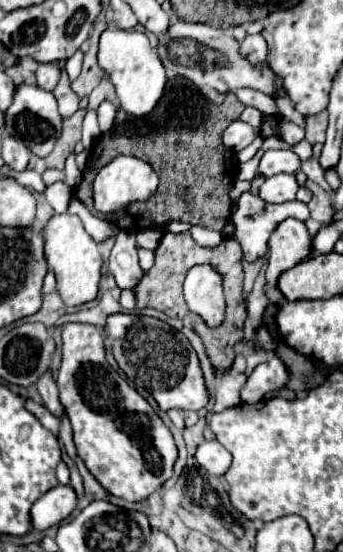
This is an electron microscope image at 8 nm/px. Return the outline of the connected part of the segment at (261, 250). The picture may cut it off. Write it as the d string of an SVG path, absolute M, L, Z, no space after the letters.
M242 193L238 199L238 211L232 215L232 223L236 227L236 241L242 245L242 253L246 261L256 261L266 255L268 251L268 237L270 233L280 225L280 221L296 217L296 219L308 219L308 205L300 201L290 201L290 203L280 203L280 205L268 205L266 201L260 201L258 195Z

